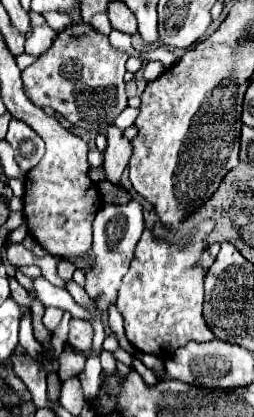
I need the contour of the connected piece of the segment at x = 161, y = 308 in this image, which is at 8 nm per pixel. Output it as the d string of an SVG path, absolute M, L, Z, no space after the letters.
M212 219L208 223L200 223L200 227L196 227L196 231L188 237L186 249L154 239L150 231L144 231L138 241L128 275L124 275L120 285L120 299L116 303L124 317L126 337L138 351L168 359L168 355L174 355L178 347L184 347L184 343L214 339L214 333L206 327L202 317L202 281L206 273L202 267L194 267L204 251L204 239L212 227Z

